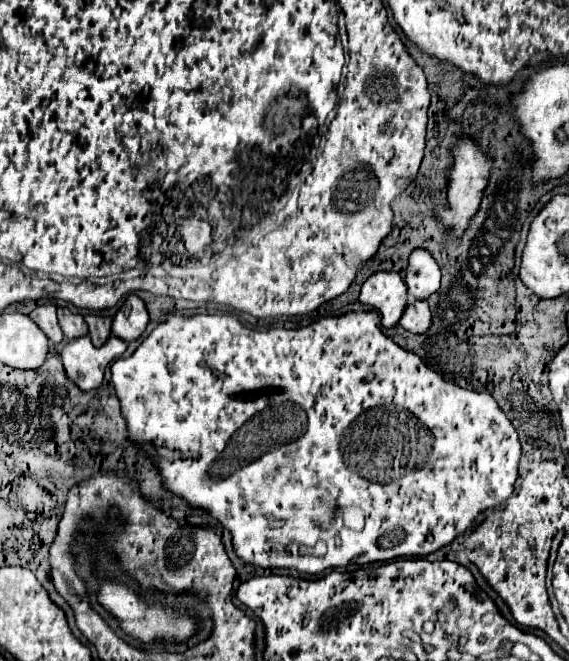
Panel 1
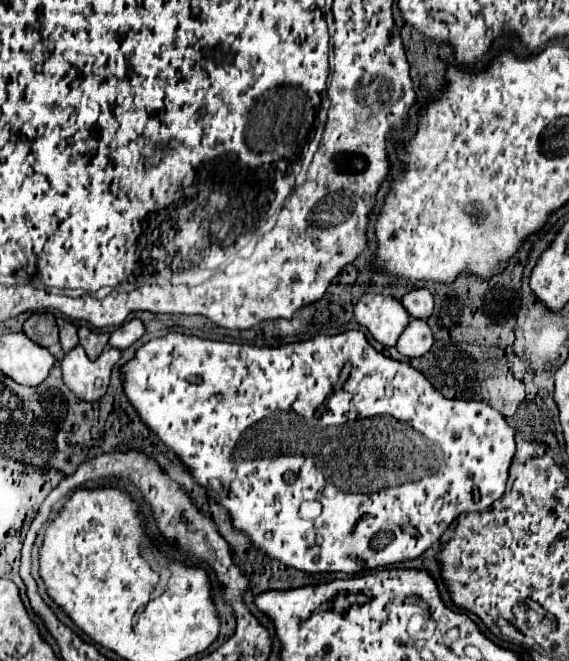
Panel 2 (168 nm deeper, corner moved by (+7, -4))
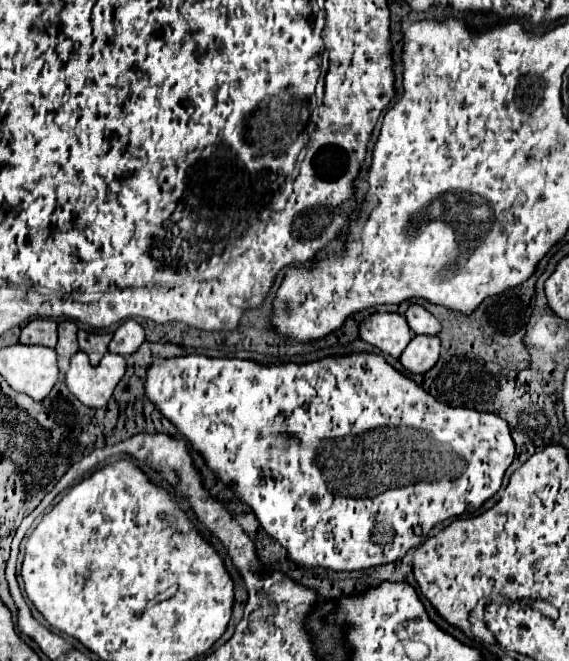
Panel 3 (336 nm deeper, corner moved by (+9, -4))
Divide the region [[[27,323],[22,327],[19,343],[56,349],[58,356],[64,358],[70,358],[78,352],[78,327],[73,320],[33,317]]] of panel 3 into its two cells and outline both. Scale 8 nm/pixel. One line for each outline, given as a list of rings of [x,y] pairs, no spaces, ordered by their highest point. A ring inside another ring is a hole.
[[[33,317],[27,323],[26,326],[22,327],[19,343],[46,346],[47,348],[55,349],[57,344],[58,320]]]
[[[64,318],[58,320],[57,344],[55,347],[58,356],[70,358],[73,354],[78,352],[77,331],[78,327],[73,320]]]

